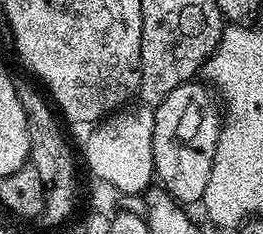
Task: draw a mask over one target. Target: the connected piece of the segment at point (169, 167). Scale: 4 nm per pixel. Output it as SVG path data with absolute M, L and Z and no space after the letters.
M192 80L173 88L159 106L154 107L153 164L155 178L170 197L180 204L202 203L205 184L209 184L209 172L213 168L213 156L219 139L221 106L211 102L213 94L202 81Z

